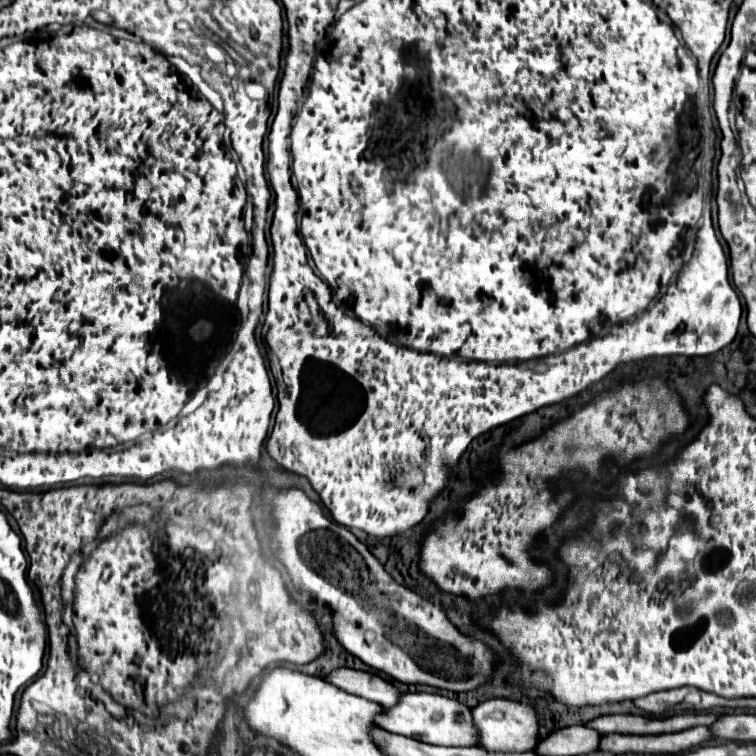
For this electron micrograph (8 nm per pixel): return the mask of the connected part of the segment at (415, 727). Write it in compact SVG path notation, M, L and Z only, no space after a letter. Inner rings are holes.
M427 692L403 694L395 706L385 708L375 716L375 724L387 728L393 734L409 736L419 742L427 742L435 746L473 746L477 742L471 710L457 700L439 694L427 694Z

